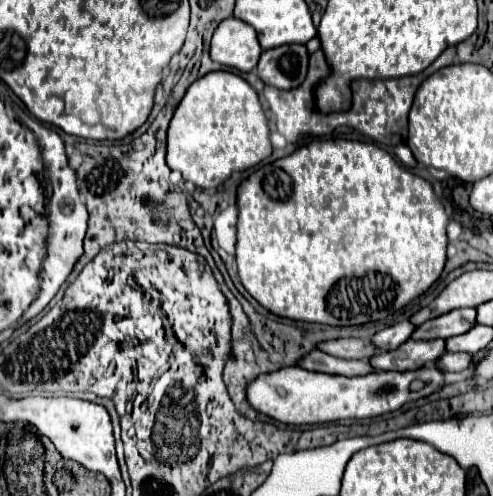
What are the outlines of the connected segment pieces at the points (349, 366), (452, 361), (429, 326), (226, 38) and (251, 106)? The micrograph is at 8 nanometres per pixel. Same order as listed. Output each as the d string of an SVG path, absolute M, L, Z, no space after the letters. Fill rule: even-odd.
M315 349L313 353L309 353L309 357L301 359L301 365L307 371L317 371L317 373L331 373L331 375L345 375L345 377L353 377L353 375L367 375L373 373L375 369L369 365L367 359L361 361L347 361L347 359L339 359L333 355L327 355L319 349Z
M445 353L441 361L437 361L437 367L443 371L465 371L473 363L473 357L469 353Z
M455 309L417 327L413 339L449 339L467 333L475 325L475 317L477 309Z
M237 17L221 21L211 39L213 61L241 73L249 73L257 65L261 53L263 49L257 41L257 31Z
M213 71L193 83L169 125L167 165L201 189L217 189L233 171L247 171L273 153L269 119L255 89L231 71Z

